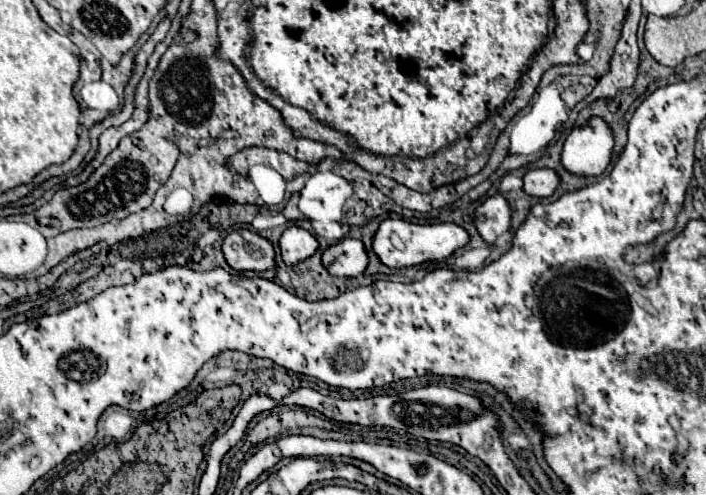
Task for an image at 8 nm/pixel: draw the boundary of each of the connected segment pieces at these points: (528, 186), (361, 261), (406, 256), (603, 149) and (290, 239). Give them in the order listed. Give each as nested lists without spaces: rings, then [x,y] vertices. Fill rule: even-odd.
[[[549,167],[531,169],[523,177],[523,189],[533,197],[551,197],[557,185],[559,185],[559,175],[555,169]]]
[[[345,237],[343,241],[325,249],[323,265],[331,275],[357,277],[367,269],[369,257],[361,239]]]
[[[385,219],[379,225],[379,231],[375,233],[373,251],[377,253],[381,263],[387,267],[407,267],[407,265],[417,265],[423,261],[441,261],[453,255],[457,249],[465,247],[467,243],[469,243],[469,233],[457,223],[419,225],[403,221],[403,219]],[[393,233],[401,235],[401,249],[391,241]]]
[[[591,117],[585,125],[575,127],[565,139],[565,147],[561,153],[561,161],[569,173],[575,175],[601,175],[611,161],[611,153],[615,147],[615,137],[611,125],[601,117]]]
[[[287,227],[281,241],[281,255],[283,255],[283,261],[287,265],[295,265],[299,261],[305,261],[305,257],[311,257],[317,249],[319,249],[319,243],[317,239],[303,227]]]

